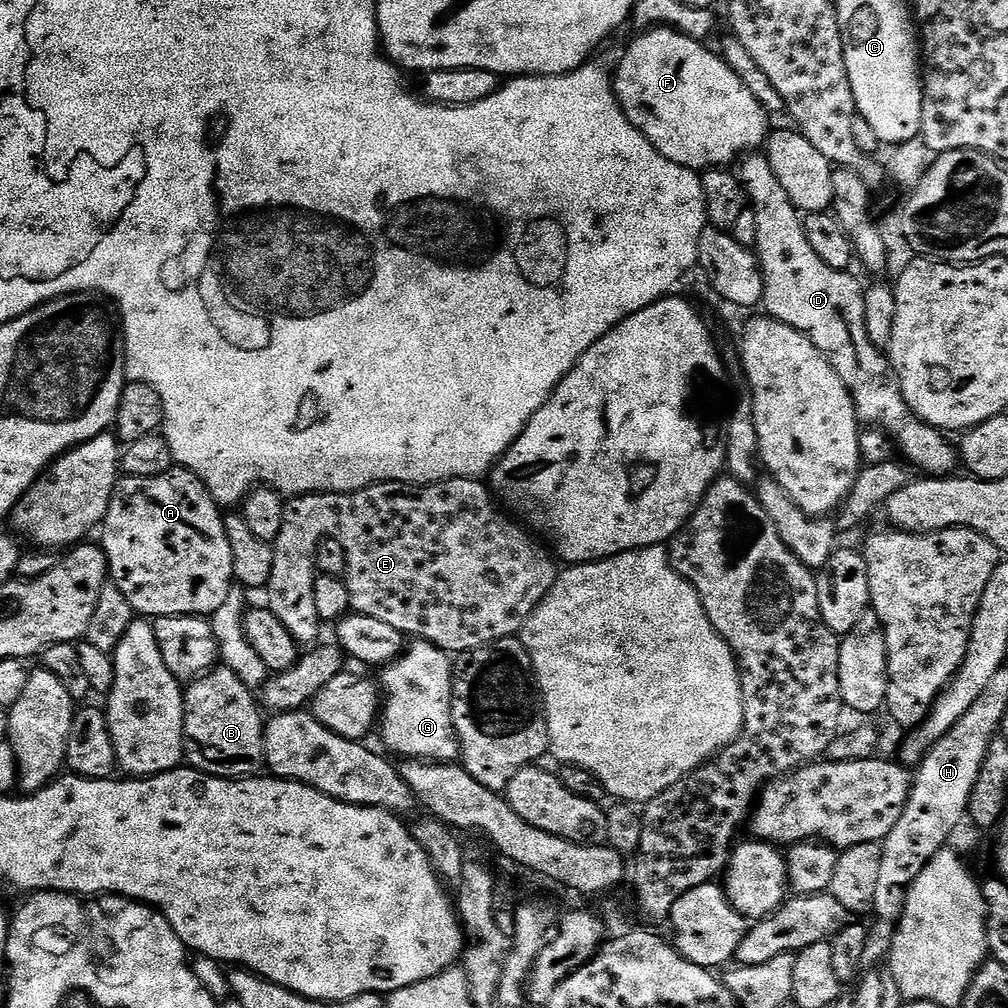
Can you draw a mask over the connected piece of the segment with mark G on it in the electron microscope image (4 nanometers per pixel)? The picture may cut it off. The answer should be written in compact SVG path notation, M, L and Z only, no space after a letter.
M419 638L413 639L405 647L402 655L390 664L383 665L381 676L378 676L378 687L382 693L382 707L378 717L378 733L384 739L384 744L389 748L389 753L397 752L400 758L411 758L414 760L431 760L433 762L452 762L460 755L460 743L456 740L456 731L452 725L452 674L454 671L454 660L449 653L442 651L438 646L429 644L428 641Z

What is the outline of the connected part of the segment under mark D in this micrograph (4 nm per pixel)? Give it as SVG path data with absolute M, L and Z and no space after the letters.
M748 154L739 161L738 175L740 185L744 188L747 203L756 210L758 222L758 238L754 249L759 260L761 274L764 276L763 307L767 315L775 320L781 320L783 324L789 324L794 330L798 330L834 366L838 378L842 378L844 385L852 393L852 401L856 407L856 418L861 425L875 426L880 429L894 445L895 451L913 469L919 470L928 476L951 476L958 468L958 448L955 443L939 428L931 428L929 424L919 420L908 408L900 393L900 380L896 371L892 369L892 362L881 349L870 342L870 336L866 334L866 310L864 309L864 288L862 284L852 277L851 271L843 272L834 270L814 254L810 242L806 242L806 230L801 213L790 202L790 194L786 194L782 182L778 182L774 170L770 170L770 162L767 155Z

